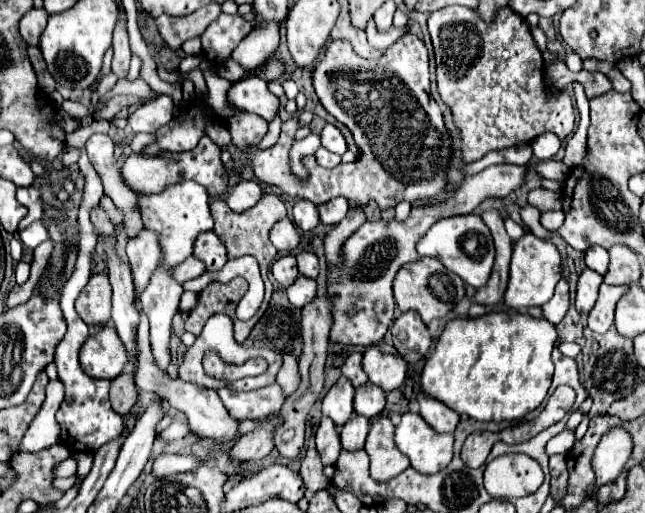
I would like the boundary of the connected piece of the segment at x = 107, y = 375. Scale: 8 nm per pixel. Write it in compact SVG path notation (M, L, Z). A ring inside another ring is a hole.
M106 325L90 335L80 349L84 373L96 379L114 379L128 365L128 353L116 335L116 329Z

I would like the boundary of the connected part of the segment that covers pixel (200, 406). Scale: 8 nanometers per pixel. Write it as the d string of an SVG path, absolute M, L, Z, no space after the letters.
M140 315L140 325L138 325L138 333L136 333L136 355L134 355L134 383L138 387L138 391L150 391L156 395L164 395L164 401L168 401L176 411L186 413L190 429L194 435L198 435L200 439L212 439L218 445L230 445L236 443L236 439L240 437L240 419L234 419L228 409L224 407L222 399L218 397L216 391L208 391L202 389L194 383L182 381L182 379L170 379L168 375L160 375L160 369L156 367L154 359L152 359L152 351L150 351L150 341L148 341L148 321L144 319L144 315Z

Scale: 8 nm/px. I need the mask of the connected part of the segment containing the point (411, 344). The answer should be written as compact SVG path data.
M416 311L398 315L394 319L394 325L390 327L390 331L392 331L394 347L406 359L406 363L420 361L432 345L430 333Z

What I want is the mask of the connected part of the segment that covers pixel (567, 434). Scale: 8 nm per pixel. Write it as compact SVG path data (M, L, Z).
M564 429L562 433L558 433L556 437L552 437L552 439L548 441L548 447L546 447L548 455L554 455L554 453L564 453L564 455L566 455L566 453L572 449L574 439L576 439L576 431Z

